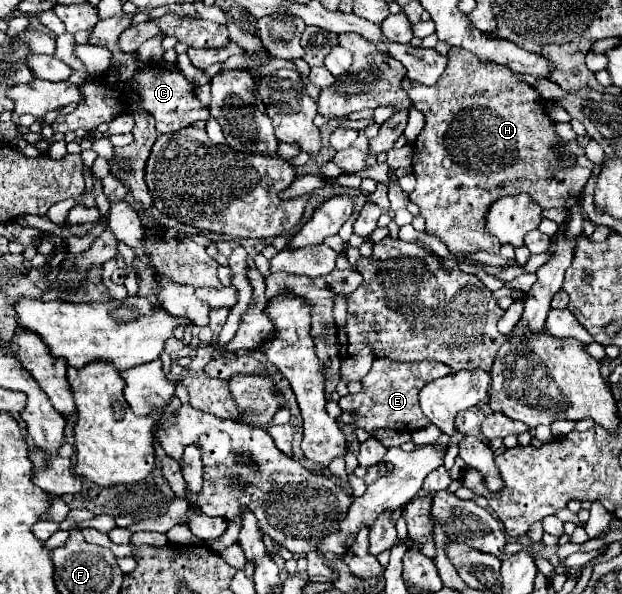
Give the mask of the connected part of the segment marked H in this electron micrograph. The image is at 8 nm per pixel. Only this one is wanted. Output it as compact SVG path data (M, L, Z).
M453 48L447 58L449 64L445 74L441 74L435 86L427 88L417 82L403 80L403 88L413 106L425 116L425 128L417 136L413 148L413 174L417 178L417 186L409 194L409 200L419 206L425 218L425 230L441 238L457 258L477 250L497 254L501 244L491 234L485 234L485 210L489 210L493 200L527 192L535 202L541 202L543 208L549 208L549 204L571 208L577 204L577 198L593 172L593 162L587 160L585 150L572 140L567 141L565 150L573 154L577 164L571 170L558 163L553 146L557 140L555 123L546 112L546 102L537 90L533 90L527 82L521 82L513 70L495 62L479 60L475 54L461 48Z

